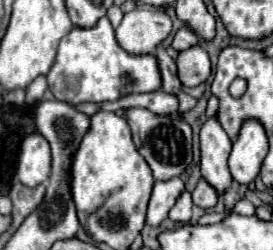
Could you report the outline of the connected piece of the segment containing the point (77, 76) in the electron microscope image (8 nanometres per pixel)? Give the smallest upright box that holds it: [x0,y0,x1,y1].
[48,17,162,105]

